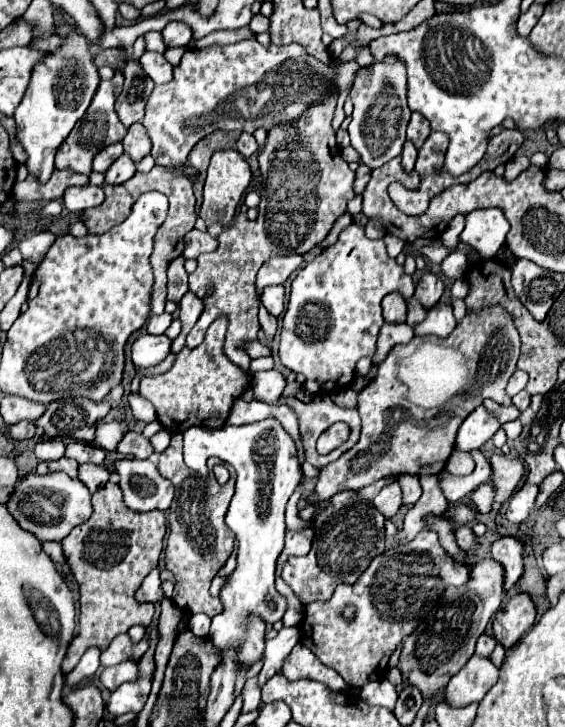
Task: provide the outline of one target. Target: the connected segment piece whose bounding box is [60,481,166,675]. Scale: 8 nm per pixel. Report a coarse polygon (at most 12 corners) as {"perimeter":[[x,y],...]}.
{"perimeter":[[118,483],[60,543],[80,591],[64,675],[154,605],[134,601],[158,565],[164,513],[136,513]]}

